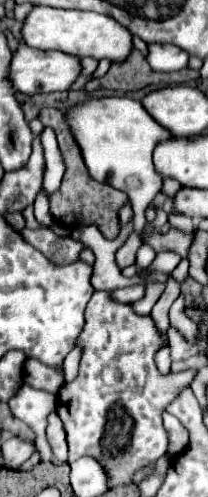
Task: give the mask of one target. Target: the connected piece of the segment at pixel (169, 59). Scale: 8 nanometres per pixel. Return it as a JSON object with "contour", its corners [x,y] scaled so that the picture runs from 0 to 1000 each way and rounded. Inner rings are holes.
{"contour":[[[712,91],[702,123],[731,131],[740,143],[856,143],[904,131],[904,107],[885,107],[846,91]]]}

